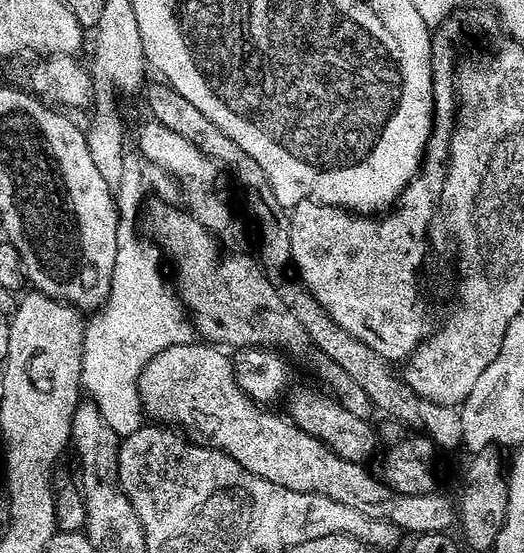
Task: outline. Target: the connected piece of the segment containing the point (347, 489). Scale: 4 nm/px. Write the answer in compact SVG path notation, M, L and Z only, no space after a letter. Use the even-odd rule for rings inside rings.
M190 344L187 346L172 346L167 348L163 352L159 352L154 358L152 358L147 365L143 368L143 372L139 376L139 384L137 385L137 391L141 397L141 408L146 415L149 414L150 419L156 420L161 424L170 424L178 426L188 436L188 439L193 442L194 445L211 447L213 450L221 451L224 454L230 455L233 460L243 468L247 468L247 472L251 472L255 476L260 478L266 478L271 480L275 484L279 484L283 488L291 488L295 492L307 492L308 494L322 494L328 496L331 500L339 500L339 504L348 504L350 508L355 508L359 512L363 512L367 516L372 518L382 518L387 520L391 524L395 524L398 530L404 532L406 535L413 534L412 536L420 536L422 534L439 534L442 532L449 532L454 529L455 526L455 506L448 502L447 499L441 495L441 492L434 492L432 494L404 494L399 492L395 488L391 488L389 483L382 480L380 477L377 478L368 469L368 465L352 462L351 460L343 460L343 456L339 456L335 451L329 449L328 446L324 446L315 436L311 436L307 432L300 430L293 422L290 422L288 417L282 416L281 418L277 414L272 414L272 409L262 409L258 403L254 402L249 395L243 392L243 388L237 383L237 374L233 371L233 364L228 354L224 349L218 348L213 344Z

